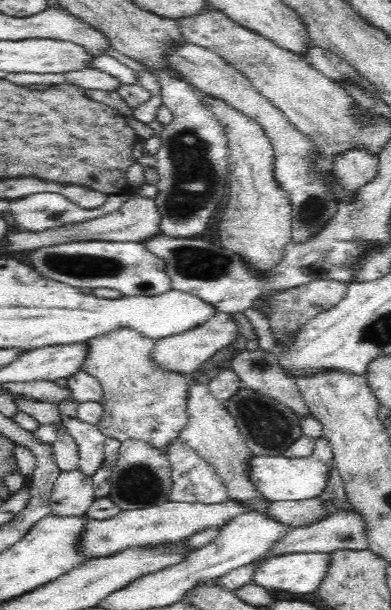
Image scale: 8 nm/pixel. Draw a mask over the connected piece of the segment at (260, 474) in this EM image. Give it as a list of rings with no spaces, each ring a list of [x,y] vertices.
[[[323,436],[316,440],[313,453],[305,457],[290,458],[286,455],[256,456],[252,454],[249,464],[250,482],[268,501],[306,500],[320,496],[329,481],[329,470],[334,466],[334,453],[328,439]]]

